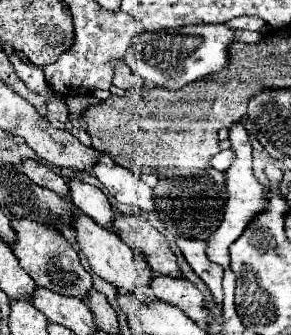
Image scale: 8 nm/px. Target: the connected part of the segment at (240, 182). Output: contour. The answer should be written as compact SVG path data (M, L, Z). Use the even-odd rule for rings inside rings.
M242 122L234 124L230 128L230 148L236 152L234 162L230 164L230 168L224 172L226 174L226 206L224 206L224 218L222 224L218 226L218 230L214 234L210 234L208 238L208 248L206 248L206 256L222 266L228 268L230 266L230 256L228 256L228 246L244 232L244 228L248 226L248 222L266 208L266 198L264 198L264 186L254 178L252 174L252 146L248 140L248 132L244 128Z

